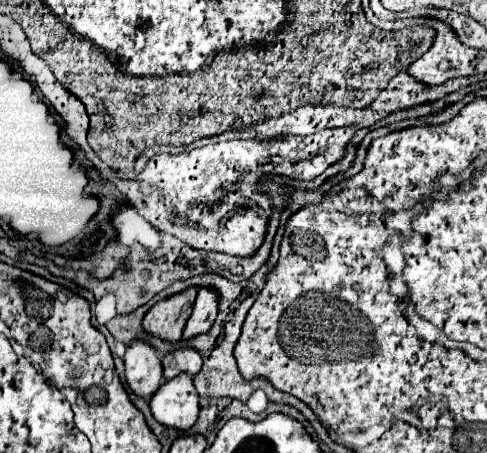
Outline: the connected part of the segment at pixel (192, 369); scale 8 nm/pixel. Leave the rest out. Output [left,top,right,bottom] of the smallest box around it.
[162,345,202,379]

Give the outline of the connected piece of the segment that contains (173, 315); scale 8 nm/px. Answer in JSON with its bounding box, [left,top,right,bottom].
[144,287,196,341]

